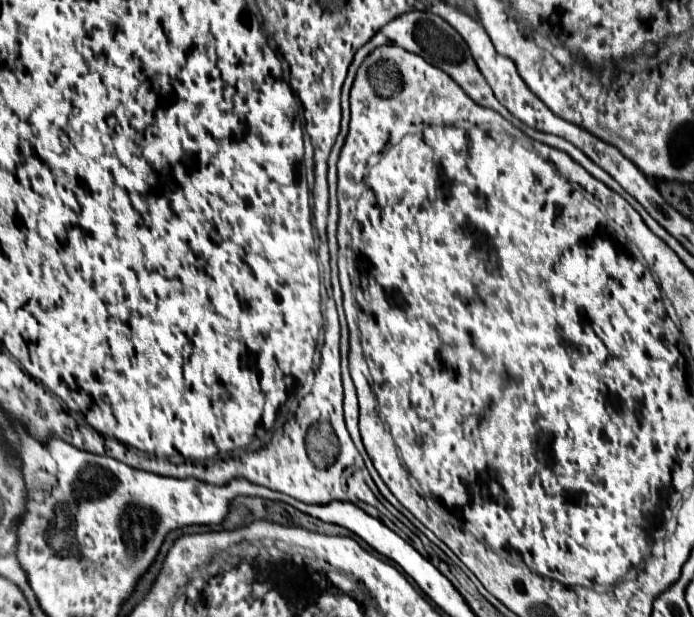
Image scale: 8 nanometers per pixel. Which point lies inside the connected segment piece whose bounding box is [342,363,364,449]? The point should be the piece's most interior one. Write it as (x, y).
(350, 402)

